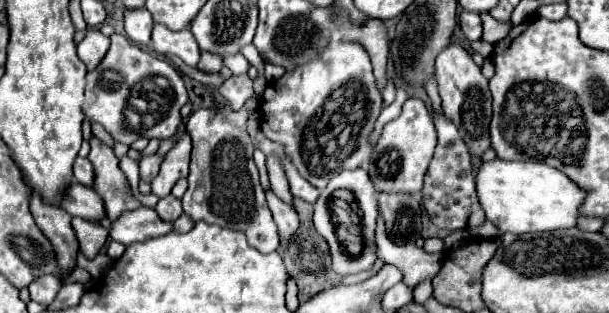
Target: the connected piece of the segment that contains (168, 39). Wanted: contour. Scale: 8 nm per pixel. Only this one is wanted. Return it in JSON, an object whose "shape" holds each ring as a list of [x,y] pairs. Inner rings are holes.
{"shape":[[[155,25],[151,41],[153,41],[153,49],[159,55],[167,55],[167,53],[177,55],[179,59],[183,59],[191,67],[197,67],[197,63],[201,59],[199,45],[195,43],[195,37],[191,35],[189,29],[171,31],[163,25]]]}

